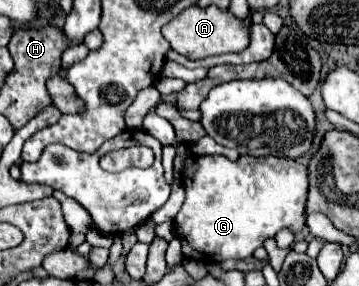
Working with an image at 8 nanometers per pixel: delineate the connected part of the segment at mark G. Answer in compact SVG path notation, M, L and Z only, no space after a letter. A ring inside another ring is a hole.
M243 154L239 160L231 162L225 156L195 156L185 158L185 168L181 176L185 188L185 204L175 218L175 232L183 244L185 258L197 260L245 260L249 258L267 238L283 228L289 228L293 234L299 234L305 228L305 200L307 200L307 168L289 160L287 156L249 156Z

